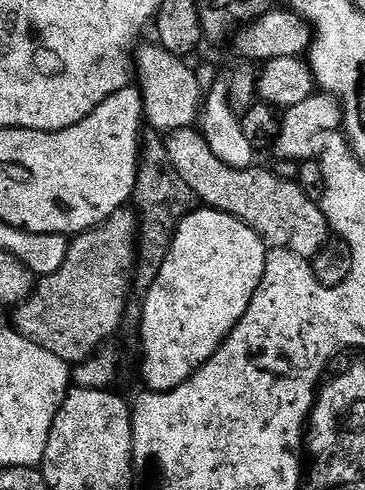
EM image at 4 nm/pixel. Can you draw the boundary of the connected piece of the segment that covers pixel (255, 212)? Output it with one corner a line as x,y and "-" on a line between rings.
182,128
165,136
169,162
181,174
183,181
193,190
200,205
216,208
219,212
248,224
264,244
271,248
284,248
295,256
313,258
329,239
326,211
310,200
296,181
278,178
270,169
252,166
233,169
215,156
200,129

